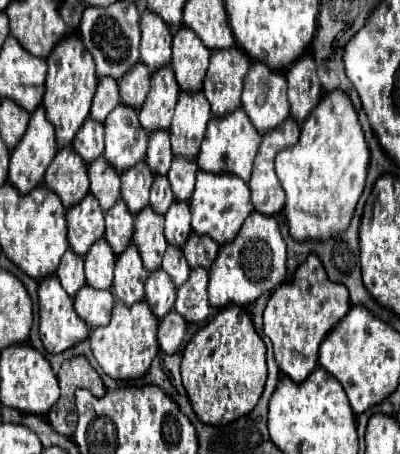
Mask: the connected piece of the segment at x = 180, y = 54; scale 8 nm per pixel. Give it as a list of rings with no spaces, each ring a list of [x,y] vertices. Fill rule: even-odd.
[[[180,27],[178,33],[174,35],[172,67],[182,91],[202,89],[202,81],[208,69],[208,59],[210,59],[210,49],[200,41],[200,37],[192,29]]]

